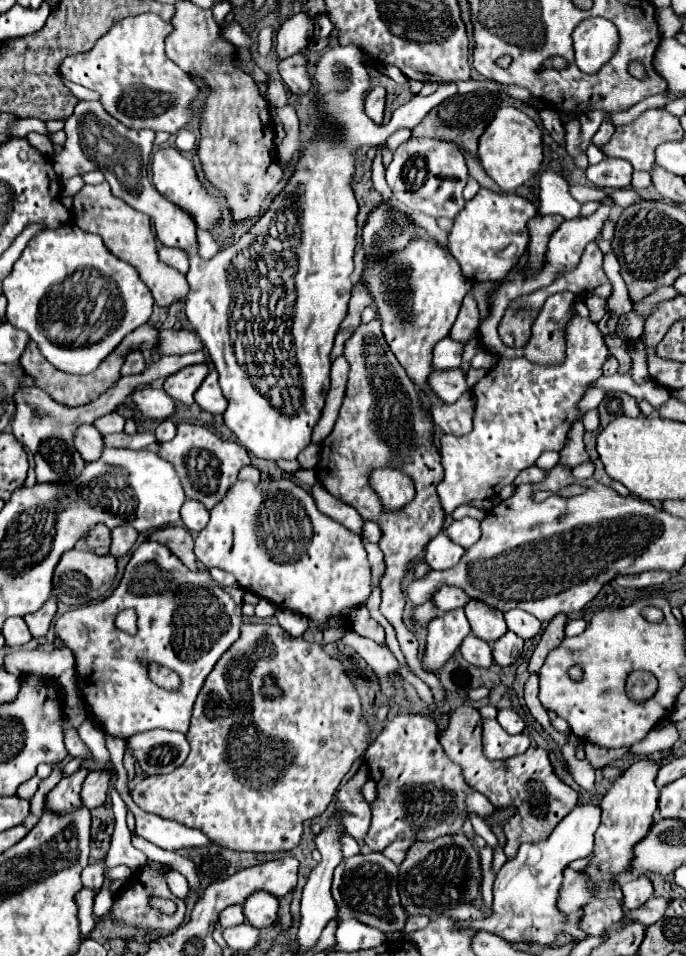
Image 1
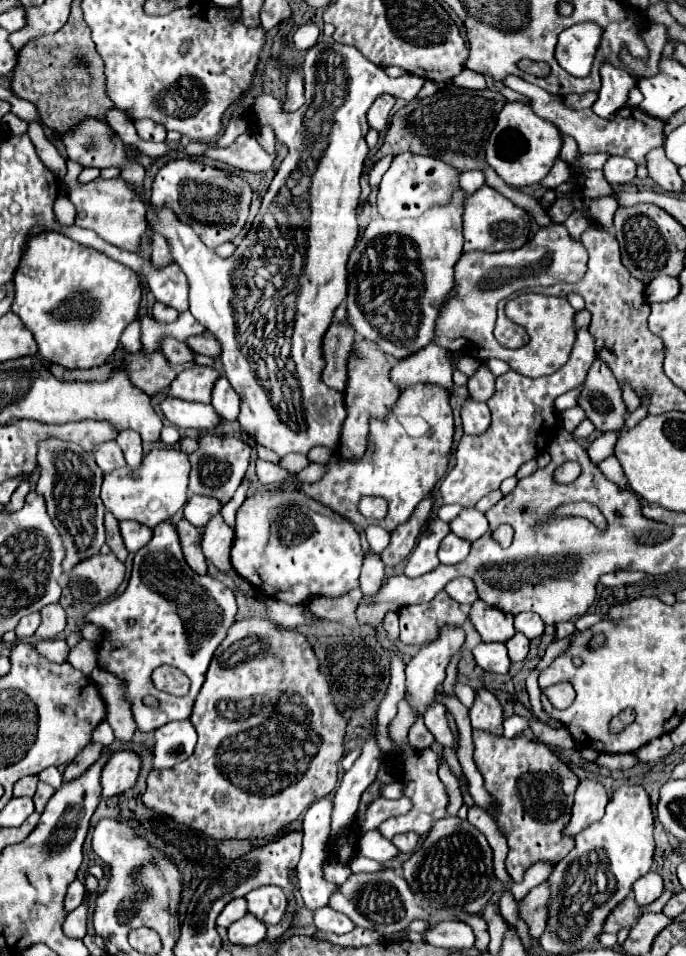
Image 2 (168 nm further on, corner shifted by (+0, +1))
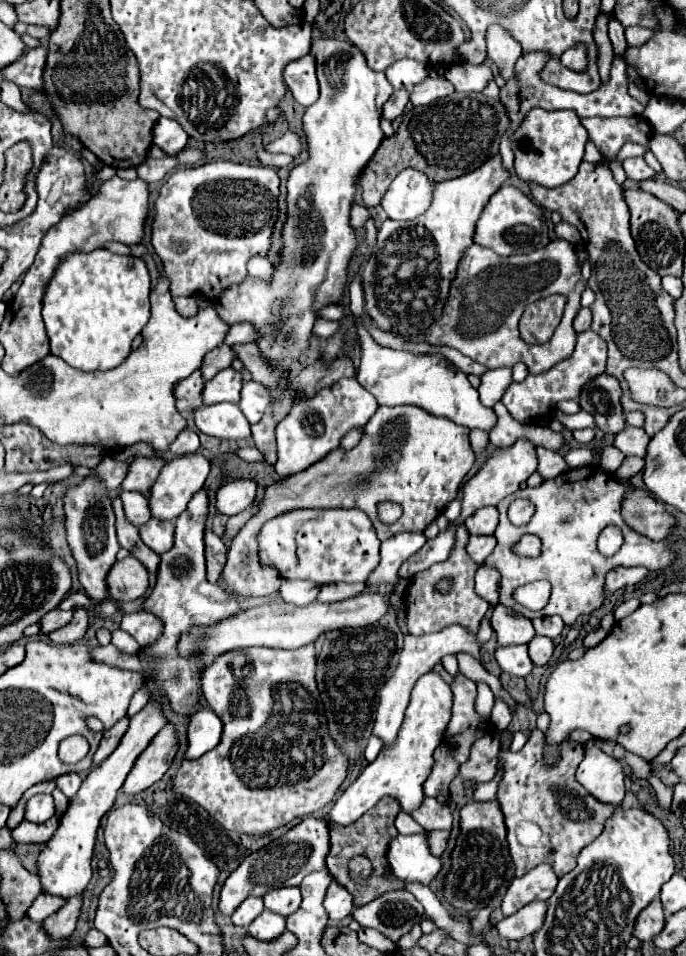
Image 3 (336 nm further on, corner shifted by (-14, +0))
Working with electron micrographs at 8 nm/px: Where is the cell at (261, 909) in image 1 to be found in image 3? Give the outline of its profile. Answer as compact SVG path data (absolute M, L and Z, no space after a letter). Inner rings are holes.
M278 888L264 896L264 906L284 918L294 914L300 906L300 888Z

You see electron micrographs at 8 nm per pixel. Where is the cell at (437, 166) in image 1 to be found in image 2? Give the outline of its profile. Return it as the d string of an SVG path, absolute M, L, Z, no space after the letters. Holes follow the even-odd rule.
M398 155L380 181L378 213L386 219L420 217L428 207L434 207L436 203L446 203L450 199L452 189L458 185L458 177L460 175L452 167L440 163L438 159L424 155Z

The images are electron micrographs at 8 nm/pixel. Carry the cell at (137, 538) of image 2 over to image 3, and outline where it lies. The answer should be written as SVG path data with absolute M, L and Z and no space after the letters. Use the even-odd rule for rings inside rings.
M150 518L146 524L142 524L140 528L140 536L142 542L152 548L156 554L164 554L168 552L168 548L174 542L174 522L162 522L156 518Z

